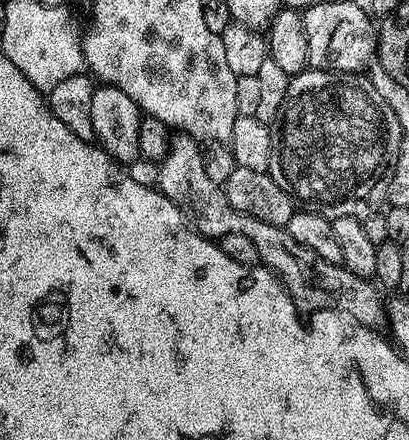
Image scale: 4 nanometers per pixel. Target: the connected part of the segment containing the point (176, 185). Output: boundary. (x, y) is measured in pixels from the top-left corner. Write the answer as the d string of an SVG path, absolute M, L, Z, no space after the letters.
M175 134L166 148L166 156L158 164L156 184L157 190L168 196L177 207L182 208L182 214L198 234L221 237L228 233L241 233L244 237L252 237L262 263L281 278L283 287L298 304L299 312L346 312L355 317L356 321L372 328L377 328L381 322L385 322L386 307L372 281L371 284L346 269L344 265L318 259L298 239L294 240L286 227L268 225L268 221L260 221L256 217L232 209L232 205L226 200L225 190L219 184L213 183L208 173L204 173L202 152L199 140L190 135Z

